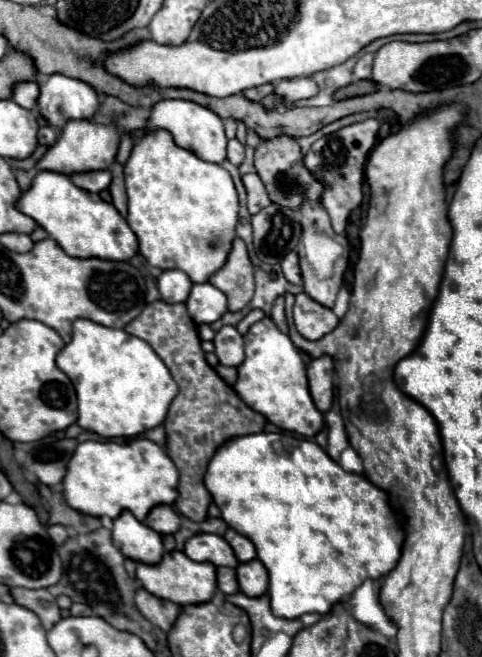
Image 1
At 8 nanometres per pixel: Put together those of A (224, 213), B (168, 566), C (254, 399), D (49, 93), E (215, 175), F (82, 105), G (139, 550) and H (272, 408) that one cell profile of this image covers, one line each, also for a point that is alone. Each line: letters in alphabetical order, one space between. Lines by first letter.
A E
B
C H
D F
G

